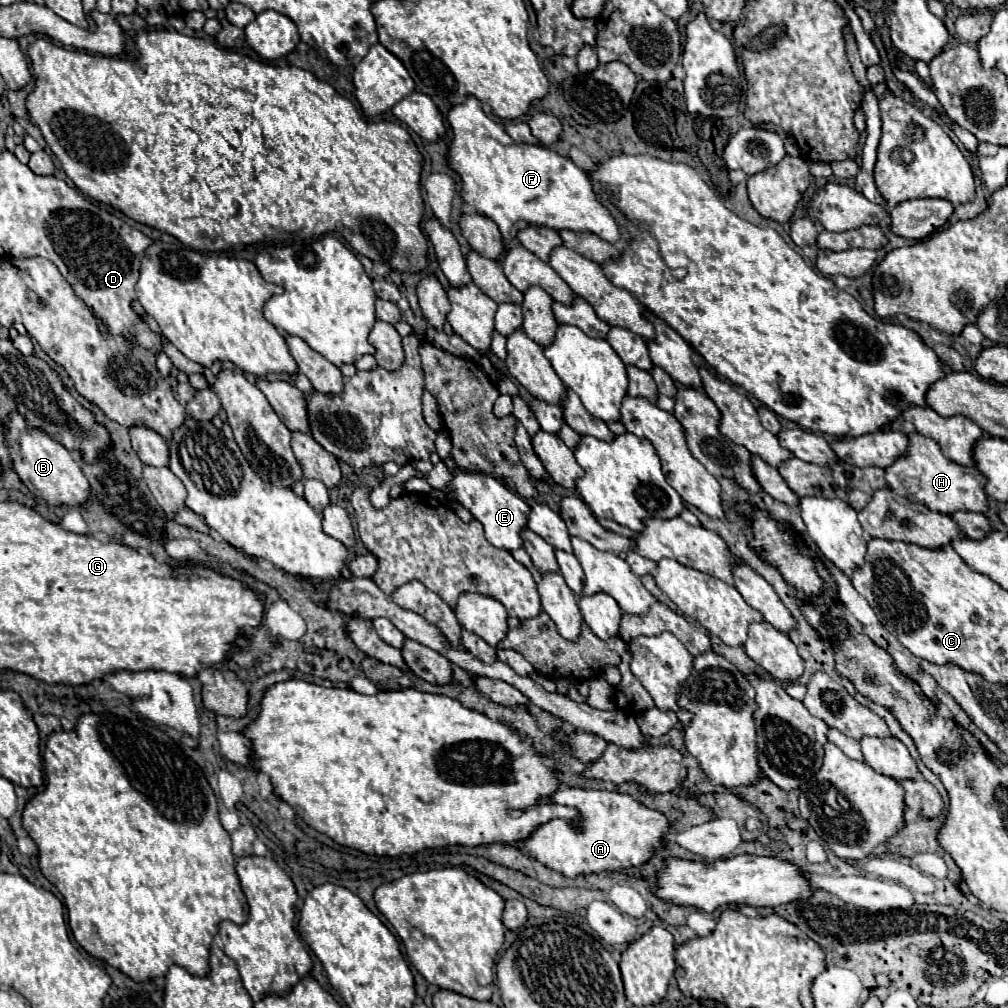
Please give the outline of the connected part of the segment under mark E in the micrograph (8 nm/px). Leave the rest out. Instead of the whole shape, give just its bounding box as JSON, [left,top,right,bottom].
[446,470,530,552]

